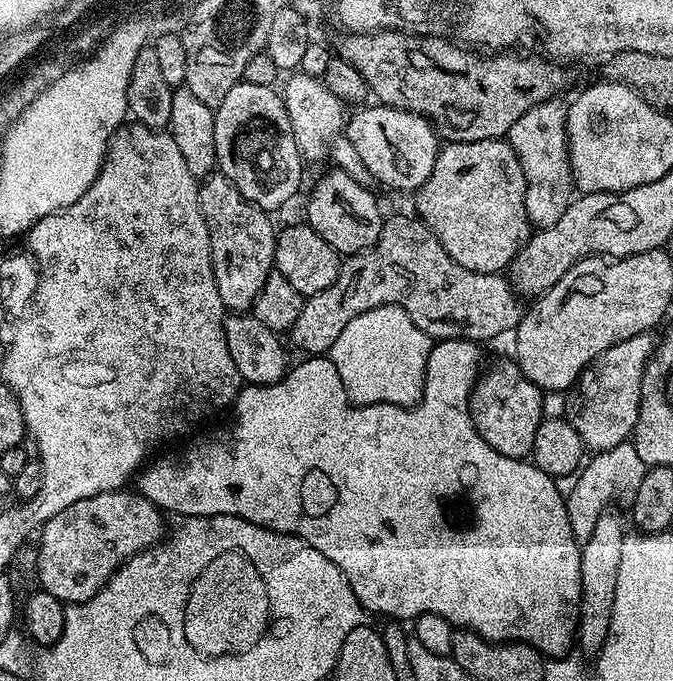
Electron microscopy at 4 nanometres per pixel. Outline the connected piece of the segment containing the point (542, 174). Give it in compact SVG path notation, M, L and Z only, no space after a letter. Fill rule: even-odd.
M560 98L538 102L514 126L510 126L507 141L518 154L524 177L528 183L526 190L526 214L533 229L549 228L566 214L574 199L572 167L568 153L568 104Z

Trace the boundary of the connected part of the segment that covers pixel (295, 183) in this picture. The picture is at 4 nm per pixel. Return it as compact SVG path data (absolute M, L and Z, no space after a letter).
M241 82L232 87L230 94L222 98L214 111L214 150L219 175L230 178L238 194L242 194L242 198L246 198L250 204L257 204L259 208L273 210L272 208L280 208L283 204L290 203L300 188L300 178L304 174L306 162L300 155L298 142L294 142L283 95L271 84L254 86Z

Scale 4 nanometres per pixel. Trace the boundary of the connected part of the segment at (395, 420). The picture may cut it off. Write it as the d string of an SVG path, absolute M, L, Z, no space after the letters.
M457 338L457 340L444 340L444 341L442 341L442 342L441 342L441 344L440 344L440 341L439 341L439 342L436 342L436 343L433 343L433 346L432 346L432 352L431 352L431 353L430 353L430 354L429 354L429 355L428 355L428 369L427 369L427 370L426 370L426 378L425 378L425 379L424 379L424 397L423 397L423 398L422 398L422 399L420 399L420 400L419 400L419 402L417 402L417 404L413 404L413 405L412 405L412 407L411 407L411 408L403 408L403 407L402 407L402 406L398 406L398 405L397 405L397 404L362 404L362 405L359 405L359 404L354 404L354 403L351 403L351 402L350 402L350 401L349 401L349 399L348 399L348 395L347 395L347 394L346 394L346 390L345 390L345 389L344 389L344 388L341 388L341 386L340 386L340 379L339 379L339 378L338 378L338 370L337 370L337 369L336 369L336 367L335 367L335 366L334 366L334 362L333 362L333 361L332 361L332 359L330 359L330 358L329 358L329 357L328 357L328 356L327 356L327 355L324 355L324 354L316 354L316 355L313 355L313 356L312 356L312 357L311 357L311 358L304 358L304 361L302 361L302 362L301 362L301 364L300 364L300 365L298 365L298 366L297 366L297 368L296 368L296 365L295 365L295 366L292 366L292 367L289 367L289 369L288 369L288 371L287 371L287 372L285 372L285 374L284 374L284 376L283 376L283 377L282 377L282 379L280 379L280 380L279 380L279 381L278 381L278 382L274 382L274 383L273 383L273 384L249 384L249 385L247 385L247 386L244 386L244 387L241 387L241 390L240 390L240 393L238 393L238 394L237 394L237 395L236 395L236 403L235 403L235 404L233 404L233 405L231 405L231 408L230 408L230 413L231 413L231 412L232 412L232 421L230 421L230 422L229 422L229 424L228 424L228 428L224 428L224 429L222 429L222 430L221 430L221 432L216 432L216 433L214 433L214 434L213 434L213 436L204 436L204 437L202 437L202 438L201 438L201 440L200 440L200 441L198 441L198 442L197 442L197 444L192 444L192 445L190 445L190 446L189 446L189 448L188 448L188 449L186 449L186 450L185 450L185 452L180 452L180 453L178 453L178 454L177 454L177 456L160 456L160 455L157 455L157 456L156 456L156 457L155 457L155 459L156 459L156 458L157 458L157 460L156 460L156 461L154 461L154 460L155 460L155 459L153 459L153 460L152 460L152 461L151 461L151 462L148 462L148 463L145 463L145 464L144 464L144 465L143 465L143 467L141 467L141 468L140 468L140 469L139 469L139 472L138 472L138 475L137 475L137 476L136 476L136 477L135 477L135 480L134 480L134 488L135 488L135 491L137 491L137 492L139 492L139 493L140 493L140 495L141 495L141 496L145 496L145 498L147 498L147 499L148 499L148 500L149 500L149 502L151 502L151 503L152 503L152 504L154 504L154 505L156 505L156 507L157 507L157 508L159 508L159 509L161 509L161 510L163 510L163 511L164 511L164 512L165 512L165 513L168 513L168 512L177 512L177 514L178 514L178 515L177 515L177 517L180 517L180 518L183 518L183 517L186 517L186 516L237 516L237 517L238 517L238 518L242 518L242 519L243 519L243 520L245 520L245 521L246 521L246 522L254 522L254 523L255 523L255 524L257 524L257 525L258 525L258 526L262 526L262 527L263 527L263 528L269 528L269 529L270 529L270 530L274 530L274 531L275 531L275 532L290 532L290 533L292 533L292 535L293 535L293 536L300 536L300 537L302 537L302 538L303 538L303 540L305 540L305 542L306 542L306 543L308 543L308 544L309 544L309 545L310 545L310 546L314 546L314 550L318 550L318 551L319 551L319 552L320 552L320 553L321 553L321 554L323 554L323 556L325 556L325 557L326 557L326 558L330 558L330 562L334 562L334 566L338 566L338 570L342 570L342 574L343 574L343 575L344 575L344 576L345 576L345 577L346 577L346 579L347 579L347 580L348 580L348 584L349 584L349 586L351 586L351 587L352 587L352 589L353 589L353 590L354 590L354 594L355 594L355 595L356 595L356 597L357 597L357 598L358 598L358 602L359 602L359 603L360 603L360 605L362 605L362 606L363 606L363 607L364 607L364 609L365 609L365 610L367 610L367 611L368 611L368 612L369 612L369 613L372 613L372 612L381 612L381 614L382 614L382 615L384 615L384 616L388 616L388 617L384 617L384 618L391 618L391 619L392 619L392 620L393 620L393 621L396 621L396 622L405 622L405 621L404 621L404 620L408 620L408 622L412 622L412 621L415 621L415 619L416 619L416 617L418 617L418 616L421 616L421 615L422 615L422 614L438 614L438 615L439 615L439 616L441 616L441 617L442 617L442 618L446 618L446 622L450 622L450 623L451 623L451 624L452 624L452 626L453 626L453 628L455 628L455 629L457 629L457 630L467 630L467 631L470 631L470 632L477 632L477 634L478 634L478 635L479 635L479 636L481 636L481 637L482 637L482 638L486 638L486 639L487 639L487 640L491 640L491 641L493 641L493 642L519 642L519 643L522 643L522 644L528 644L528 645L529 645L529 646L530 646L530 647L532 647L532 648L537 648L537 650L538 650L538 651L540 651L540 653L542 653L542 654L543 654L543 655L544 655L544 656L545 656L545 657L548 657L548 658L564 658L564 657L567 657L567 656L568 656L568 655L569 655L569 653L571 653L571 652L568 652L568 651L570 651L570 650L571 650L571 648L572 648L572 639L574 639L574 638L575 638L575 636L576 636L576 639L577 639L577 636L578 636L578 629L579 629L579 626L580 626L580 581L581 581L581 577L580 577L580 574L579 574L579 571L578 571L578 567L579 567L579 565L580 565L580 550L581 550L581 545L580 545L580 544L579 544L579 543L577 543L577 542L576 542L576 540L575 540L575 538L574 538L574 537L573 537L573 536L572 536L572 530L571 530L571 522L570 522L570 518L569 518L569 517L568 517L568 506L567 506L567 503L566 503L566 500L565 500L565 497L564 497L564 496L563 496L563 495L562 495L562 494L561 494L561 497L560 497L560 492L559 492L559 490L558 490L558 489L556 489L556 488L552 488L552 484L553 484L553 481L552 481L552 480L551 480L551 479L548 479L548 478L546 478L546 477L545 477L545 474L544 474L544 472L543 472L543 470L542 470L542 469L540 469L540 468L538 468L538 467L536 467L536 465L535 465L535 464L533 464L533 463L531 463L531 462L529 462L529 461L528 461L528 460L527 460L527 459L524 459L524 458L517 458L517 457L515 457L515 456L507 456L507 455L506 455L506 454L498 454L498 450L494 450L494 446L490 446L490 442L486 442L486 438L482 438L482 434L478 434L478 430L477 430L477 429L476 429L476 427L475 427L475 426L474 426L474 422L473 422L473 421L472 421L472 414L471 414L471 412L469 412L469 411L468 411L468 399L470 399L470 397L472 397L472 388L473 388L473 386L475 386L475 384L476 384L476 382L477 382L477 379L478 379L478 373L479 373L479 372L480 372L480 371L481 371L481 368L482 368L482 364L479 364L479 360L480 360L480 348L481 348L481 345L480 345L480 344L479 344L479 343L476 343L476 342L473 342L473 341L471 341L471 340L466 340L466 339L463 339L463 338Z

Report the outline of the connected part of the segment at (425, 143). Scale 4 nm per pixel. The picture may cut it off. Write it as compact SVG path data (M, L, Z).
M379 102L373 105L373 108L357 107L353 111L356 113L347 117L346 135L377 185L385 184L388 188L411 193L430 178L442 147L441 137L433 128L432 121L424 116L401 108L389 108Z

